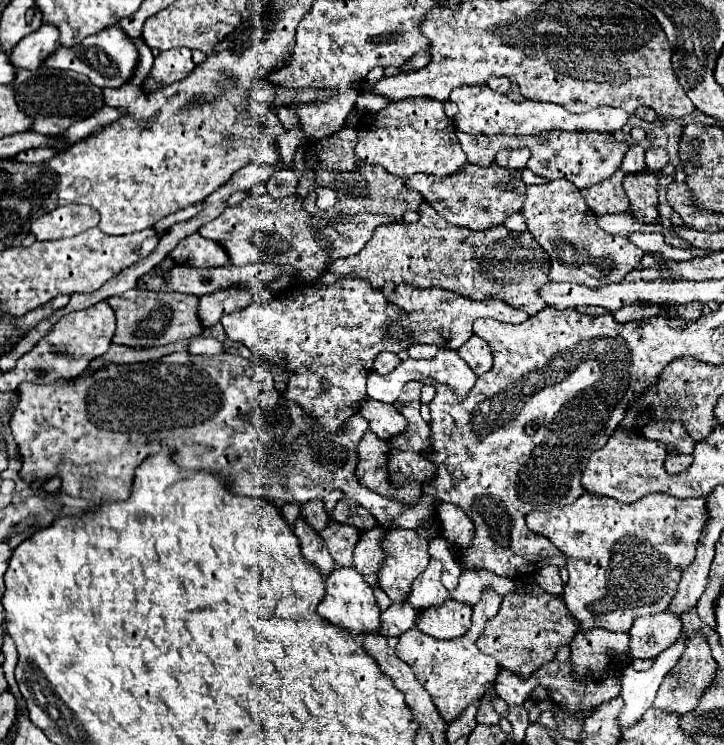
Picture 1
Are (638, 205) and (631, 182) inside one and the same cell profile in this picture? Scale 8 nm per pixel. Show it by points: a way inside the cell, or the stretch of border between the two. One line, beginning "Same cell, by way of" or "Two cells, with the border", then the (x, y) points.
Same cell, by way of (634, 192)

